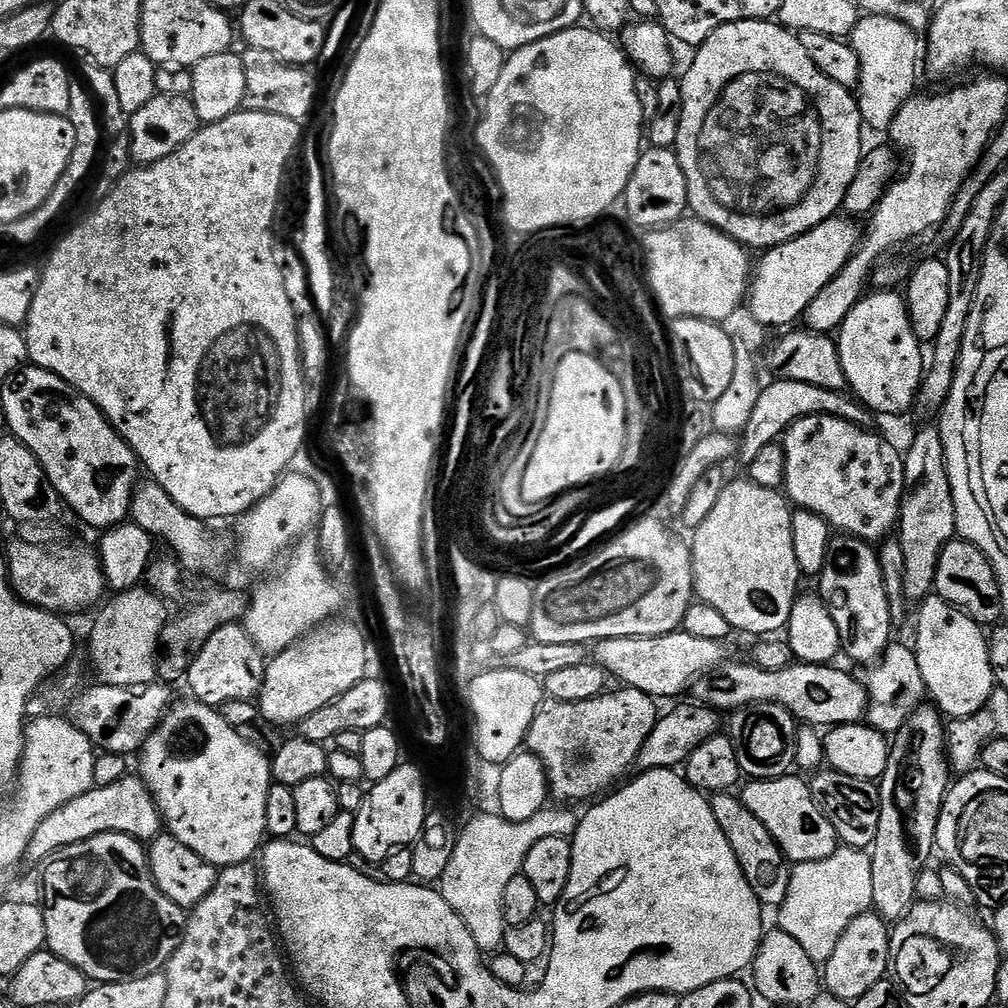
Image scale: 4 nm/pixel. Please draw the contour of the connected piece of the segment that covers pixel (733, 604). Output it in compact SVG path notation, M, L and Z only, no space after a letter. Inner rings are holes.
M741 478L725 483L722 498L710 510L710 518L702 526L694 529L692 550L692 579L694 592L703 603L714 606L722 618L730 622L737 633L749 632L755 638L764 638L787 629L790 610L796 597L802 573L798 558L794 558L794 534L792 533L792 513L789 501L775 488L758 486L752 480Z

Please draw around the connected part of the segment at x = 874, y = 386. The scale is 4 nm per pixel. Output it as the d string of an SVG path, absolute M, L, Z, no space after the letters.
M872 290L864 295L846 314L842 326L838 329L840 361L842 370L848 379L848 388L865 408L873 413L881 412L884 416L900 416L903 412L913 411L920 384L924 381L926 371L926 352L922 342L914 334L912 319L908 313L908 302L896 290Z

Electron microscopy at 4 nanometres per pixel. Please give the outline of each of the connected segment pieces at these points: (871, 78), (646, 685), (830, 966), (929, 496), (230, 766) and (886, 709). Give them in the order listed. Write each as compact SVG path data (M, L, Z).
M865 15L856 23L850 43L860 63L858 103L865 129L887 133L898 110L917 91L916 63L922 60L922 44L916 40L917 33L910 26L889 16Z
M682 630L661 636L627 636L599 641L594 660L609 677L620 679L621 685L642 690L648 696L676 696L697 678L717 669L729 659L725 645L719 640L694 638Z
M869 910L854 918L846 930L842 930L838 944L834 946L834 954L830 954L828 961L822 965L822 984L827 995L855 1002L866 994L866 990L870 990L870 986L885 979L890 972L891 941L889 925L875 911Z
M939 427L922 429L909 442L908 452L906 448L903 458L904 497L900 503L898 539L905 562L904 598L908 602L923 602L926 597L933 595L936 587L938 558L944 547L956 536L954 500L950 494L950 480Z
M187 698L181 702L173 703L172 707L165 712L160 725L148 735L148 740L144 747L138 753L140 759L139 775L143 777L152 794L156 798L157 804L160 806L160 815L162 817L163 827L166 829L167 835L178 838L178 842L182 842L182 846L190 846L190 850L194 850L194 854L198 854L198 858L206 858L206 862L210 862L217 868L229 868L235 864L247 864L253 859L252 855L261 851L262 845L266 840L266 794L273 784L272 777L272 761L269 753L264 753L256 744L251 744L230 721L224 716L219 716L217 709L211 704L201 704L195 698Z
M889 643L884 655L875 661L862 676L866 697L866 723L885 734L895 734L910 718L915 708L921 707L926 700L926 689L922 670L918 670L918 658L911 647L904 644Z

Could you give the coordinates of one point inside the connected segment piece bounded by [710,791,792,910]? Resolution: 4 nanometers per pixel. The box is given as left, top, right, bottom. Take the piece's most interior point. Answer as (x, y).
(762, 861)

